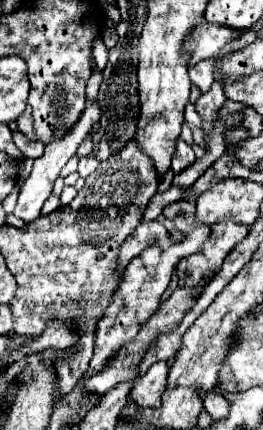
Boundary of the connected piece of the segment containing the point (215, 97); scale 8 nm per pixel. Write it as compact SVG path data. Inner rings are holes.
M215 81L211 89L195 101L195 111L201 115L205 131L213 127L213 121L217 121L217 111L223 103L225 103L225 95L223 95L223 87L219 81Z

